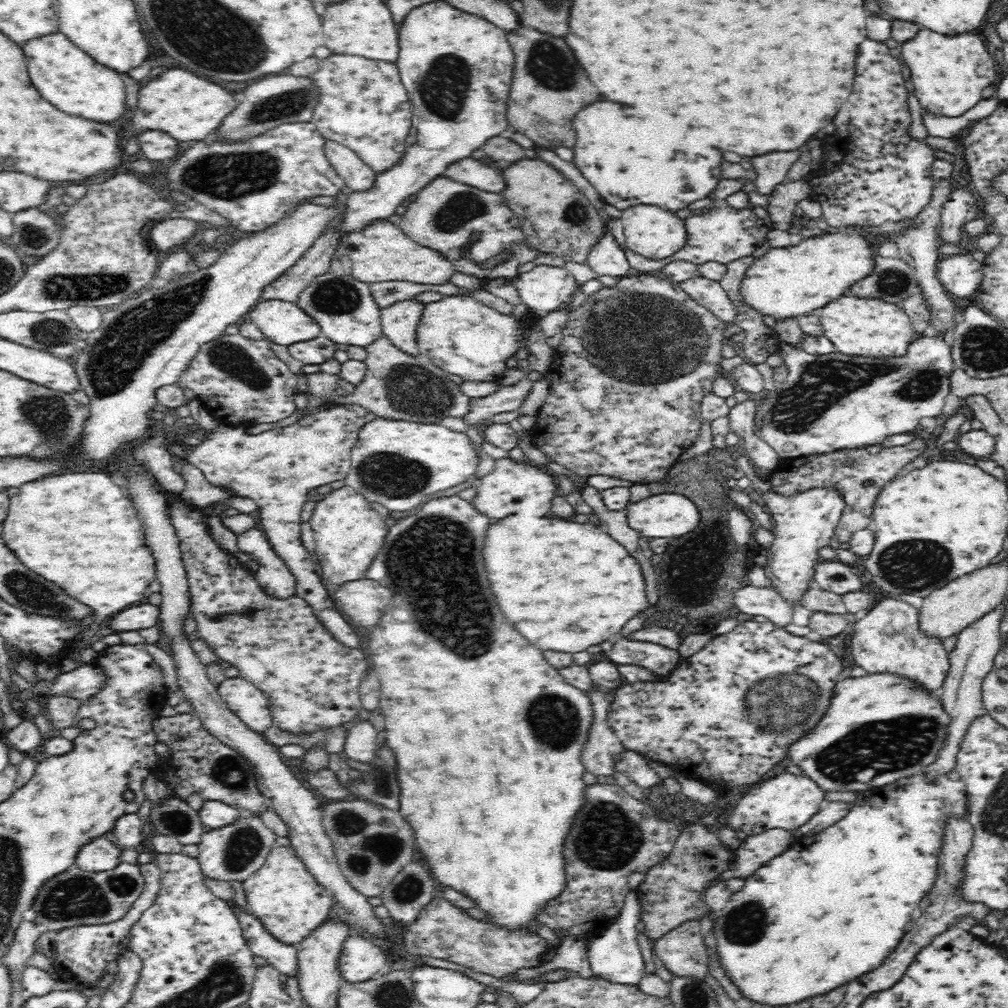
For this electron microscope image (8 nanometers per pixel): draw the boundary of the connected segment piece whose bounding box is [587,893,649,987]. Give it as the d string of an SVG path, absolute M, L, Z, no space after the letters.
M635 893L626 897L625 909L621 910L620 917L610 928L598 932L589 941L590 952L588 952L589 963L596 977L602 981L612 982L619 985L638 987L642 978L649 972L646 971L646 962L638 946L638 931L636 926L640 920L640 907Z

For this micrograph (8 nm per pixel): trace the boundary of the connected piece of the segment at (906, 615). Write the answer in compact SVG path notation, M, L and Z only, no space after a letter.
M885 595L875 602L866 614L854 624L852 650L855 665L870 672L897 672L919 680L928 688L936 690L946 678L949 670L949 652L942 638L930 636L921 627L922 610L894 596Z

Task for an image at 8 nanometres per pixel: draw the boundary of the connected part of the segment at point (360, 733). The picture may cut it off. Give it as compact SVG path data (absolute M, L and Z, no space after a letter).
M368 720L354 724L345 740L345 753L352 760L372 764L377 758L379 742L376 728Z

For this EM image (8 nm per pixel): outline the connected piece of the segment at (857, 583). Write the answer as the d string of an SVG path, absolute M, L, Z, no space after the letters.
M834 560L822 561L815 567L814 586L824 592L844 596L849 592L860 591L862 583L848 564Z

